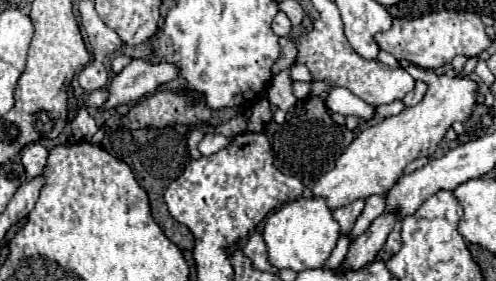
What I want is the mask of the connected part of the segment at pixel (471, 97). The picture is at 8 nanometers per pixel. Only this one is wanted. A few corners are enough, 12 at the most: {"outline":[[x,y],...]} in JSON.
{"outline":[[406,70],[426,98],[366,126],[314,184],[330,210],[384,196],[474,116],[478,82]]}

